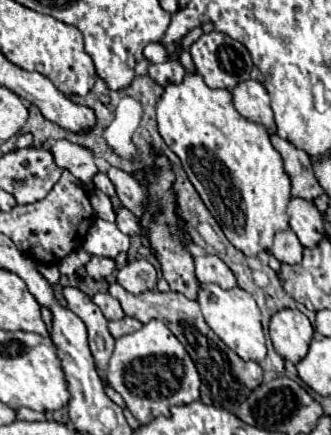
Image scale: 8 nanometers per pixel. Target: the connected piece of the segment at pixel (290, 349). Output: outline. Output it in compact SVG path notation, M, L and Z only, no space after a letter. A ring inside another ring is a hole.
M281 310L271 318L269 336L275 352L283 360L297 364L303 360L303 356L307 356L307 348L313 338L313 326L303 312Z

